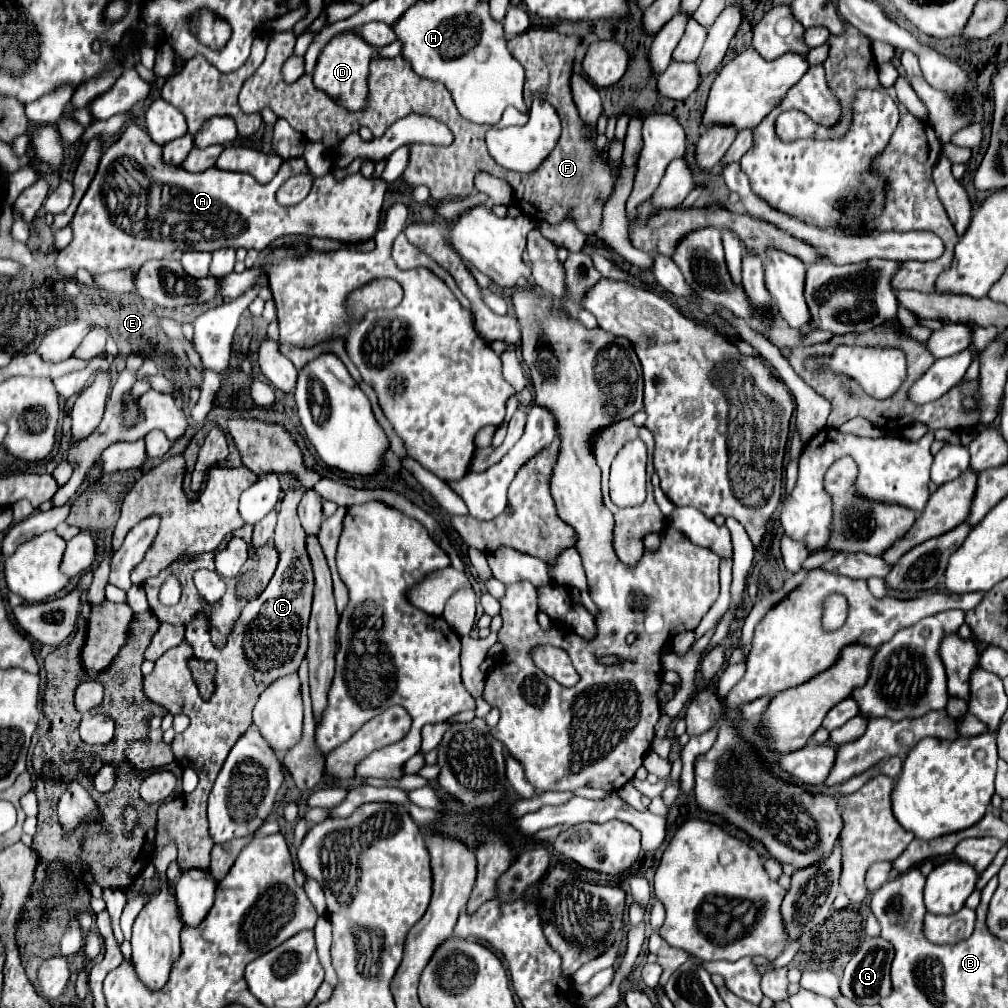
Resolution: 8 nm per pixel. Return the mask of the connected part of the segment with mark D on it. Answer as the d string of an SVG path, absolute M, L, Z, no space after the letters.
M340 33L330 39L330 43L322 49L316 69L314 69L314 85L322 89L328 97L340 99L344 107L350 107L350 111L364 111L368 107L368 63L372 57L370 45L362 41L360 37L354 37L354 33Z

